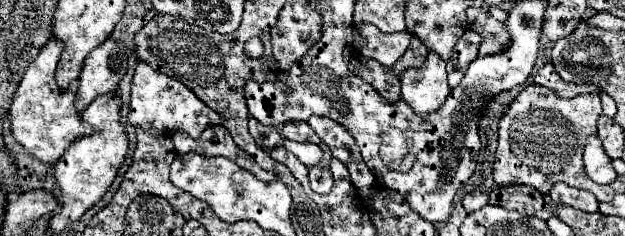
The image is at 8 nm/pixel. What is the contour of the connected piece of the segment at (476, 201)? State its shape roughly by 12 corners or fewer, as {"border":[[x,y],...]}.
{"border":[[469,193],[461,203],[467,213],[489,203],[487,193]]}

